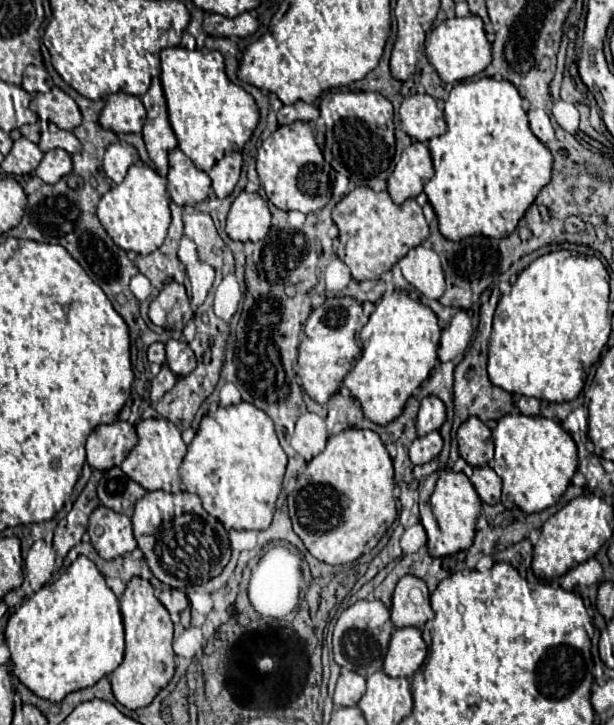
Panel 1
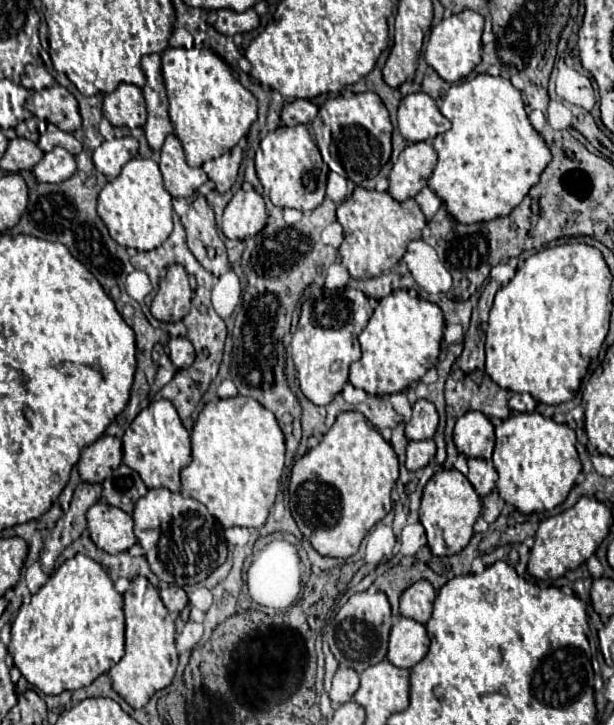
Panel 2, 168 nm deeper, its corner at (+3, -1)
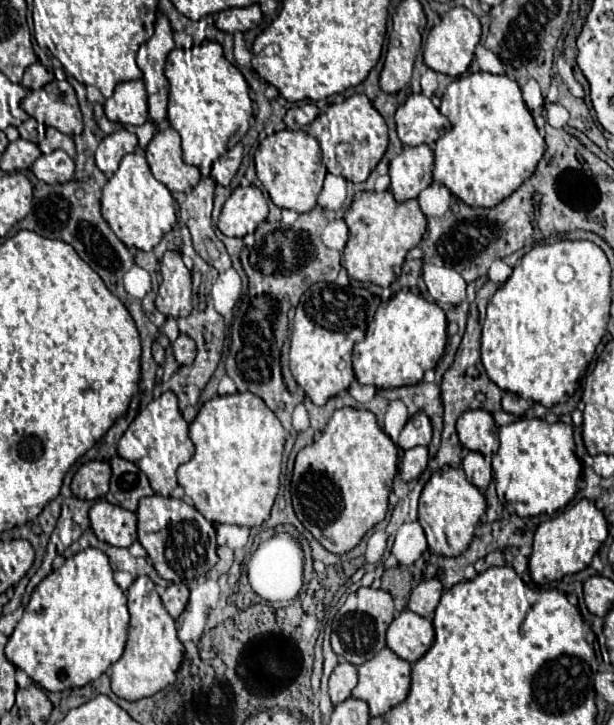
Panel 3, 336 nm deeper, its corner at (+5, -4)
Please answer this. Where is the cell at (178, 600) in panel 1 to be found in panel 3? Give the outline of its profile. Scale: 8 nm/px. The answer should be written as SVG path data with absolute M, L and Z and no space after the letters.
M171 583L165 593L161 595L163 599L163 605L167 609L167 613L177 619L181 615L181 611L185 609L187 605L187 599L189 599L189 589L183 585L183 583Z

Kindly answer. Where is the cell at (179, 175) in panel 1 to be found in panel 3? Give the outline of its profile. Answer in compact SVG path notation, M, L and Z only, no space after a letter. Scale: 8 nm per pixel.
M173 127L159 131L147 145L145 157L153 171L153 177L161 181L171 193L191 191L199 179L201 171L183 161L181 137Z

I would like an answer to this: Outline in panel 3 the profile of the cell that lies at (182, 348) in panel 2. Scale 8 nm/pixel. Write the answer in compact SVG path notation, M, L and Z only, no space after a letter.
M179 335L175 341L173 341L173 355L177 359L179 365L191 365L195 361L195 341L187 335Z

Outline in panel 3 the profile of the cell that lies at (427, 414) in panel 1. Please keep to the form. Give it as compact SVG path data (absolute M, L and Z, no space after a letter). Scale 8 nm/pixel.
M419 411L413 417L409 417L407 425L403 427L403 431L399 435L399 445L403 449L411 449L417 445L429 445L431 433L433 433L433 429L431 429L429 417L423 411Z

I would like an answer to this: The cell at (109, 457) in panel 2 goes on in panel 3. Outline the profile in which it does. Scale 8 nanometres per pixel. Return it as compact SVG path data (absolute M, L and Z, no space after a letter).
M93 459L83 463L71 483L71 491L75 497L81 499L97 499L103 497L109 491L109 479L111 479L111 465L103 459Z

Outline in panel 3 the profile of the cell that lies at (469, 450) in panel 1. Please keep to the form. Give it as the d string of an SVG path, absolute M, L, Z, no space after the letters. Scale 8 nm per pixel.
M481 409L465 411L457 419L457 435L459 435L461 445L465 449L477 451L485 457L491 457L493 449L497 451L497 447L499 447L497 431L499 429L497 429L491 413L485 413Z

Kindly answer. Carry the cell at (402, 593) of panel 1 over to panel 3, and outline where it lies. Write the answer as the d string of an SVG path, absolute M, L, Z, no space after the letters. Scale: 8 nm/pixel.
M427 579L427 581L421 581L413 593L411 593L411 599L409 599L409 609L415 611L417 615L425 617L425 619L431 619L433 617L433 611L441 599L441 593L443 593L443 587L437 579Z

